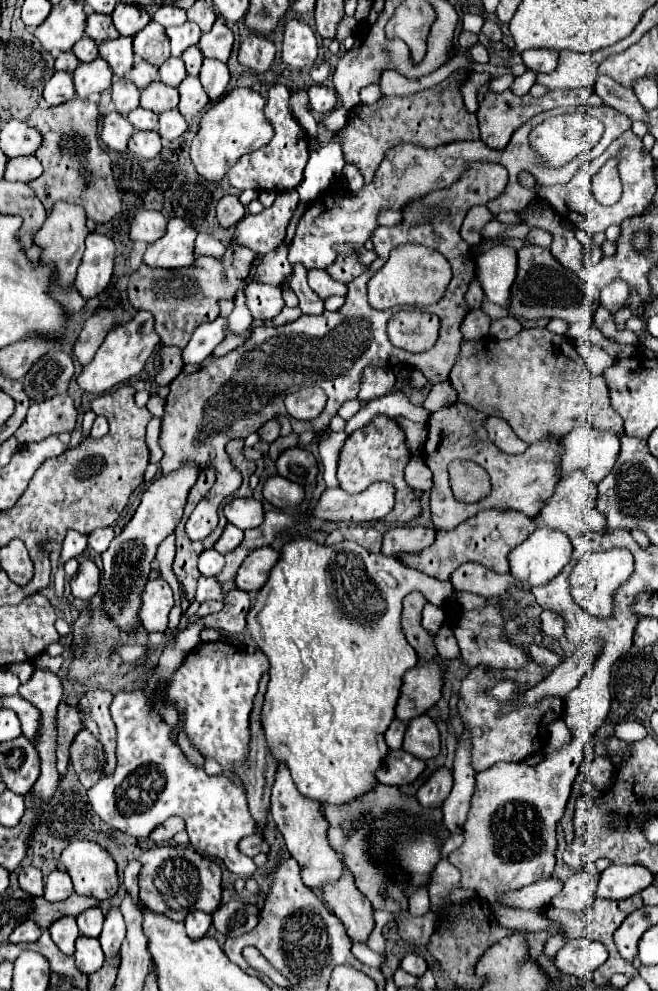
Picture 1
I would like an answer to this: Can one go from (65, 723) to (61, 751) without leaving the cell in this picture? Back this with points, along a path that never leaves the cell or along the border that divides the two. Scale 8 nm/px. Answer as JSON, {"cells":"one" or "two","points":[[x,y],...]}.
{"cells":"one","points":[[67,737]]}

